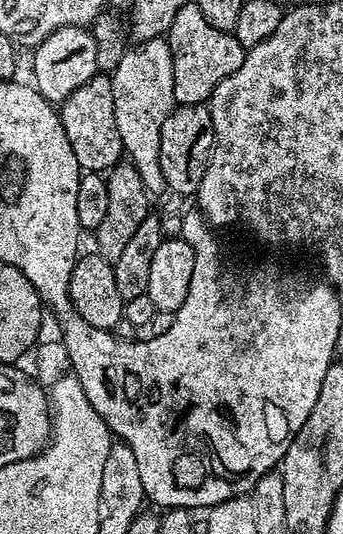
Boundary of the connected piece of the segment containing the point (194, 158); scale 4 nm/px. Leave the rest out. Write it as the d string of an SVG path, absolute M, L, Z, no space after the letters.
M181 103L173 106L166 121L162 121L160 136L165 188L176 195L195 196L198 185L202 185L202 177L206 177L206 169L210 165L210 157L216 144L211 110L203 103Z

